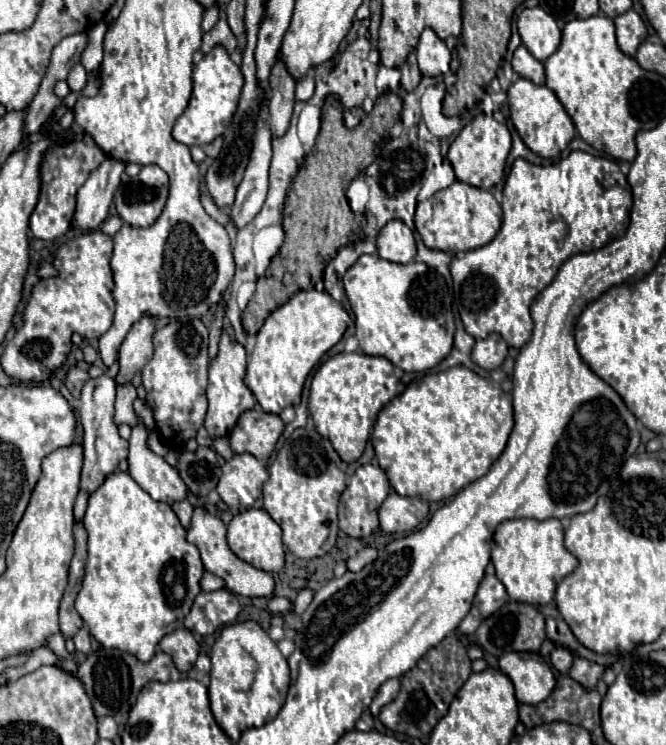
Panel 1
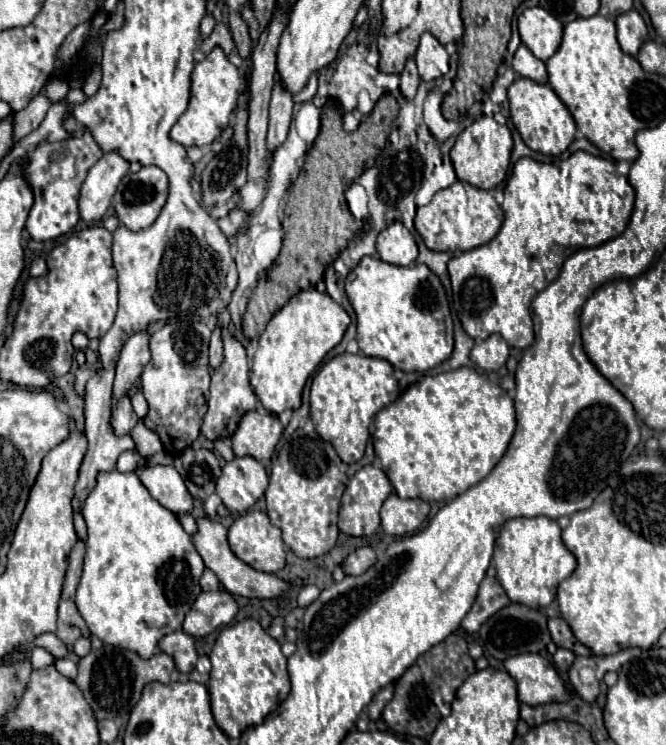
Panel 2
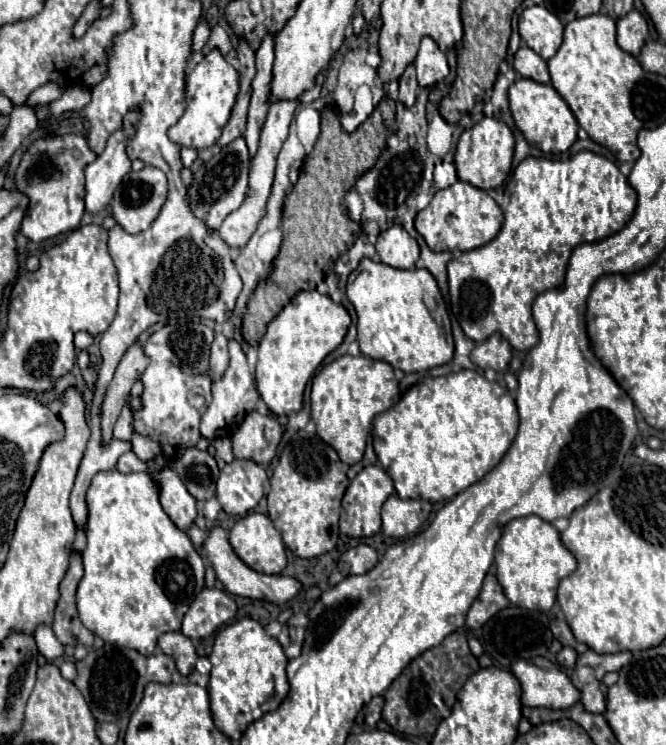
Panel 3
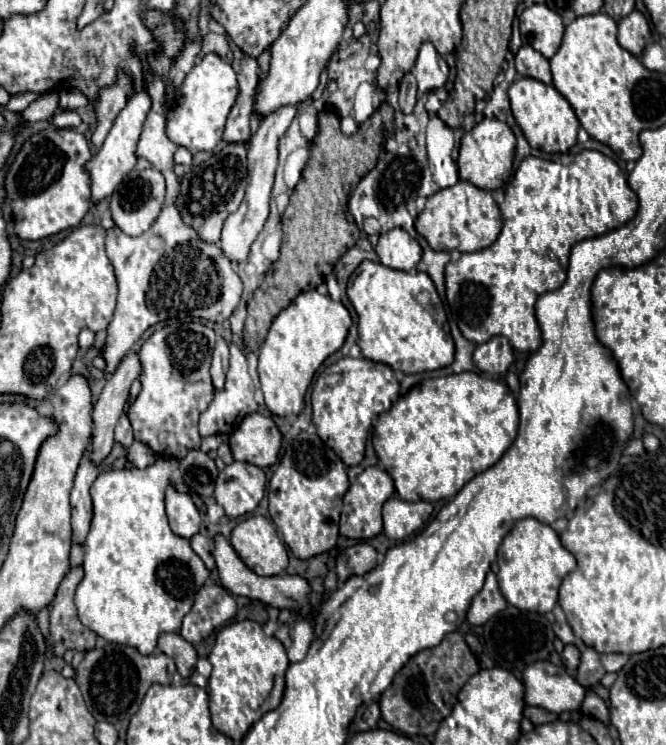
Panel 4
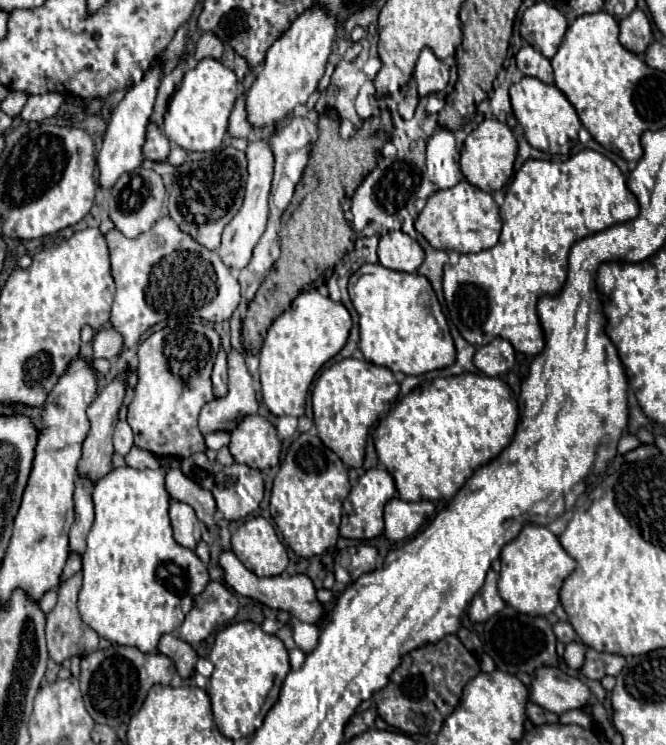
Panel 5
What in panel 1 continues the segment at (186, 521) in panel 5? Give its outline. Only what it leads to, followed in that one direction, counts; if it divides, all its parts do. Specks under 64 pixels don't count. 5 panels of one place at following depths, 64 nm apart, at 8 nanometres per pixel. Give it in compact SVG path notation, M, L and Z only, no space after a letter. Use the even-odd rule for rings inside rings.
M138 424L132 428L130 436L130 474L132 478L154 498L166 504L176 504L186 500L188 488L178 476L176 468L172 468L162 456L156 456L146 448L146 428Z

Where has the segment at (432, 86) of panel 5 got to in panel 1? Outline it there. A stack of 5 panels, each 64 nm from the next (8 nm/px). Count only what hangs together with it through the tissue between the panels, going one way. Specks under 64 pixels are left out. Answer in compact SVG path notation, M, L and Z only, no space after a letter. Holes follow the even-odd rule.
M426 28L420 36L416 56L418 56L418 66L422 76L434 78L448 72L450 50L446 48L444 40L440 40L430 28Z

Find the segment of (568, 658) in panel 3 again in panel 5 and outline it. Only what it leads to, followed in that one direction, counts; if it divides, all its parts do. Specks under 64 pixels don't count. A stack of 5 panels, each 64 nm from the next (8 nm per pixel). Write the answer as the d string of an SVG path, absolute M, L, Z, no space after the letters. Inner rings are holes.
M570 642L570 644L566 644L564 662L568 664L568 668L580 670L580 668L584 666L584 656L586 656L584 644L580 644L580 642Z

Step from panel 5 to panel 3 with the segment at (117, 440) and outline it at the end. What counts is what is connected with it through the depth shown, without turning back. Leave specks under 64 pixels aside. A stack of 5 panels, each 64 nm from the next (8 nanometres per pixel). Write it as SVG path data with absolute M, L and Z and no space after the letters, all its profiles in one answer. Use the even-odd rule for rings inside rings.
M124 406L124 410L118 416L118 422L114 426L114 438L130 442L132 434L134 434L134 428L132 428L132 410L130 410L130 406Z

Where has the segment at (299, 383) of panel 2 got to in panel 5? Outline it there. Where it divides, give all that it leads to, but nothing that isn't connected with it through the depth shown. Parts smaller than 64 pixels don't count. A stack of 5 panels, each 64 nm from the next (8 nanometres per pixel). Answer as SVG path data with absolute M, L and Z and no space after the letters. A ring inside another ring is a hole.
M302 292L292 306L280 314L260 350L260 382L264 404L276 416L304 416L306 394L322 366L334 358L346 344L352 328L350 312L318 292Z

